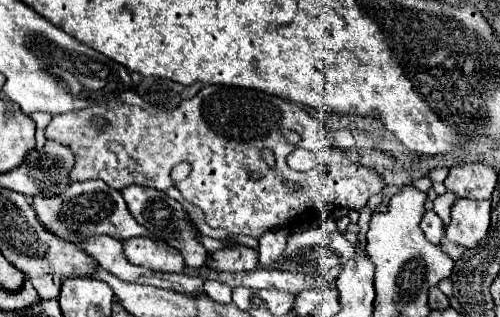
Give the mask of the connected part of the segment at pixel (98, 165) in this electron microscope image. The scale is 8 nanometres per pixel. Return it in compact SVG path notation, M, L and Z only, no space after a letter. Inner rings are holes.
M208 84L202 86L194 98L184 100L184 104L180 104L180 108L174 110L152 108L152 104L144 102L134 90L128 90L116 96L112 104L102 104L96 108L86 108L84 112L68 112L68 114L72 116L60 114L52 118L52 122L46 128L46 138L62 146L68 146L72 150L76 164L70 172L70 180L74 182L102 180L116 190L122 190L130 184L140 184L166 192L170 186L176 186L186 202L198 206L204 212L210 228L224 228L234 236L244 234L260 240L260 236L268 230L292 226L298 220L304 220L308 210L320 212L322 217L330 216L336 208L360 210L366 206L370 196L378 194L384 188L382 180L374 170L348 162L330 140L328 130L318 120L314 120L306 110L302 110L294 102L258 90ZM94 116L104 118L106 124L102 128L96 128L92 124ZM282 130L294 130L299 134L300 141L296 144L295 150L292 144L284 140ZM264 148L276 156L276 174L268 168L264 158L260 158L260 152ZM180 162L188 162L192 166L192 172L184 182L174 184L170 172L172 166ZM252 172L262 174L262 178L252 180L250 178ZM284 178L294 182L298 188L296 190L286 188L282 182Z

